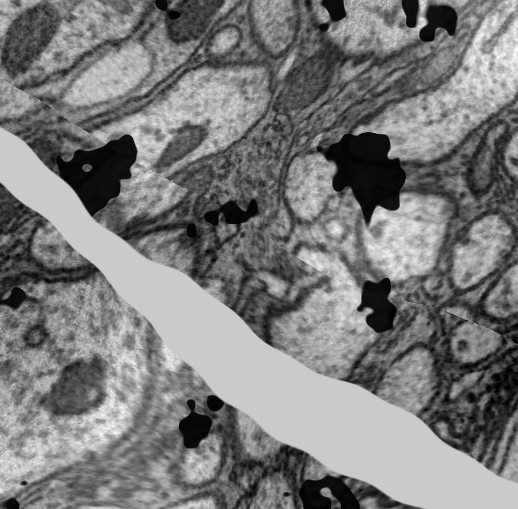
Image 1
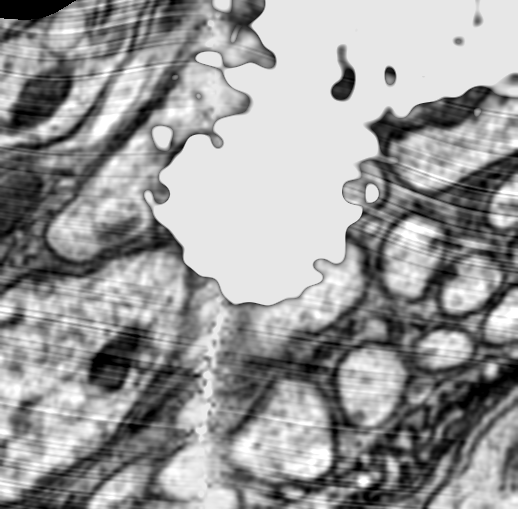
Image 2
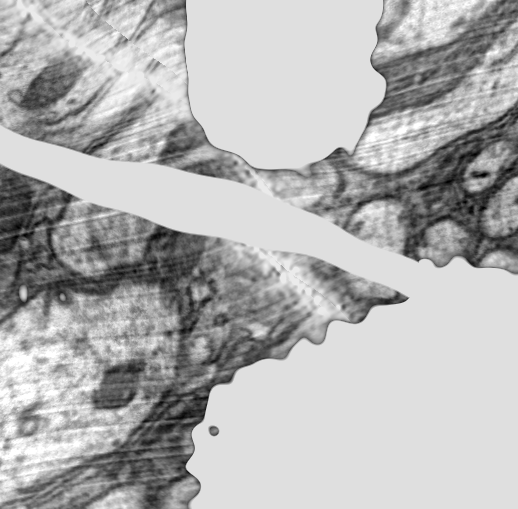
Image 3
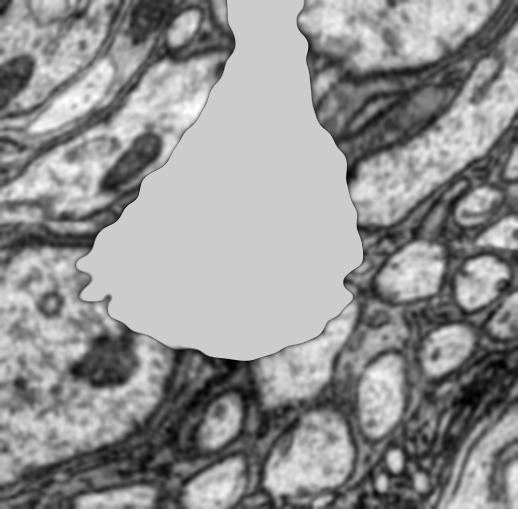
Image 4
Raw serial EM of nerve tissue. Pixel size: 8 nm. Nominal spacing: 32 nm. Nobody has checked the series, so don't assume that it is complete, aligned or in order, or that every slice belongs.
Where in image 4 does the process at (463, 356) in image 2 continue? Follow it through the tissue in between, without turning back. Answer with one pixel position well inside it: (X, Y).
(445, 350)

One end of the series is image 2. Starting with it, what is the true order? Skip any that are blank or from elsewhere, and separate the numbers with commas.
2, 3, 1, 4

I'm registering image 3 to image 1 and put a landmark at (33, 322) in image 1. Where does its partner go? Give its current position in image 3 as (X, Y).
(78, 334)

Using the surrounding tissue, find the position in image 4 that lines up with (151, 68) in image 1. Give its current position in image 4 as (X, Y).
(117, 74)

